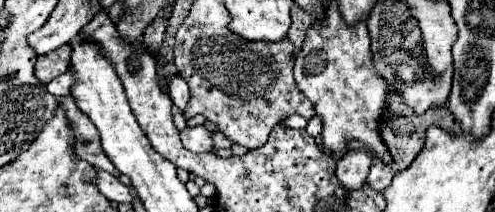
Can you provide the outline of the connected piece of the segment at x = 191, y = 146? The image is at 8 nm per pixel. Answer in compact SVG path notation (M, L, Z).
M185 127L181 131L181 141L193 153L209 153L209 151L213 151L211 133L205 127Z

